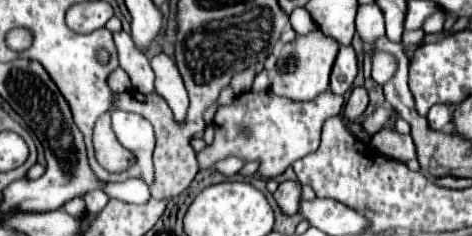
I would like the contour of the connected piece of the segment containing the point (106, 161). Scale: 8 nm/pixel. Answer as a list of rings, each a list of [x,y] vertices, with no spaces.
[[[106,112],[97,120],[94,126],[93,144],[95,144],[97,162],[109,172],[122,172],[132,165],[133,154],[129,154],[119,144],[111,128],[111,112]]]

